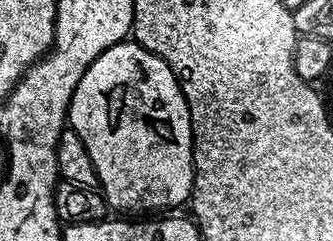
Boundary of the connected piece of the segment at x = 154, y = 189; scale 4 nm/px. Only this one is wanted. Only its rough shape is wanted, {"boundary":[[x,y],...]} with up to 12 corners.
{"boundary":[[134,40],[73,92],[112,211],[190,199],[191,117],[169,64]]}

